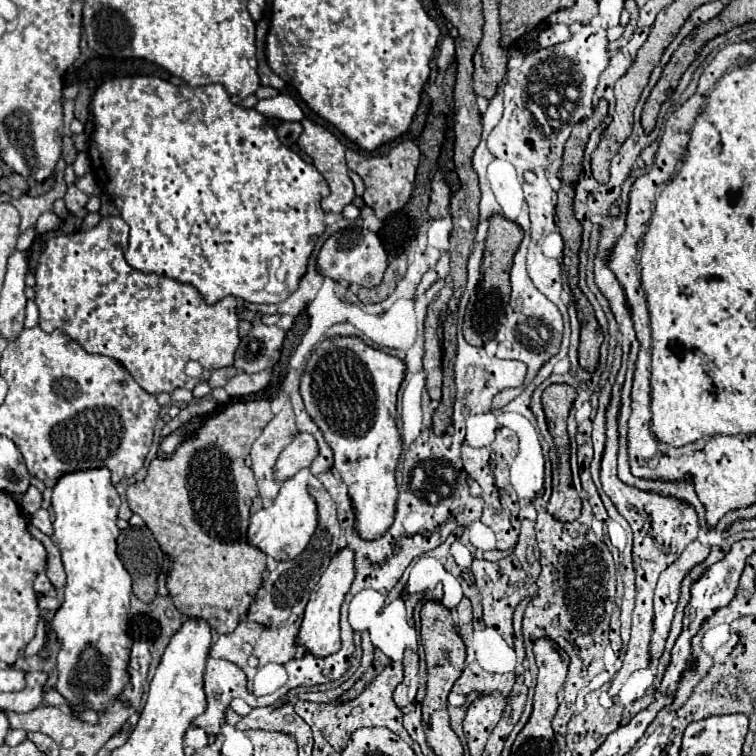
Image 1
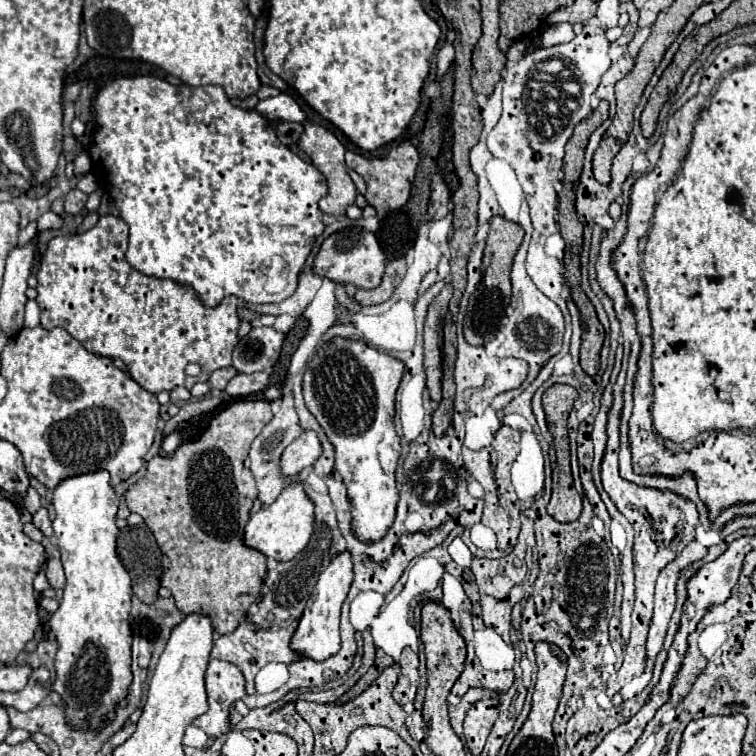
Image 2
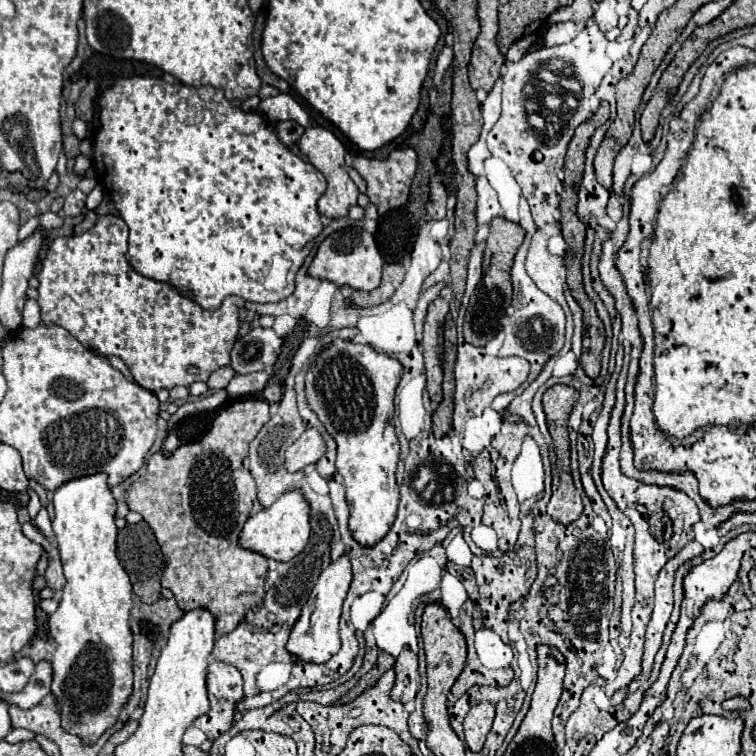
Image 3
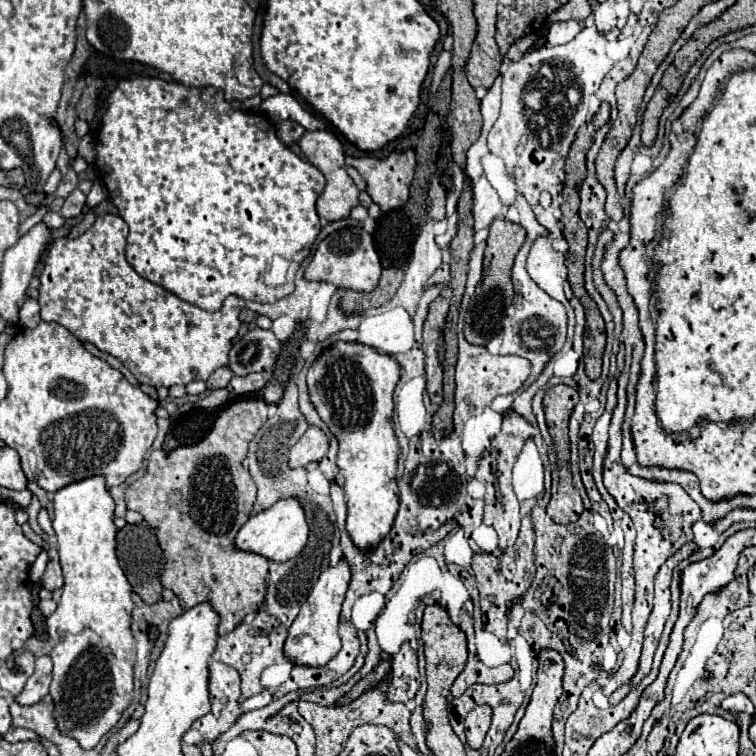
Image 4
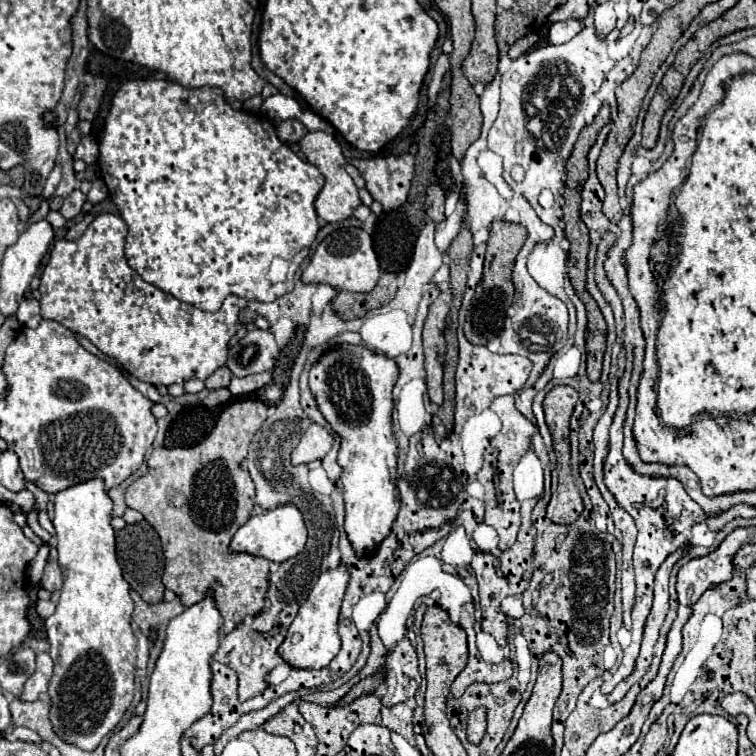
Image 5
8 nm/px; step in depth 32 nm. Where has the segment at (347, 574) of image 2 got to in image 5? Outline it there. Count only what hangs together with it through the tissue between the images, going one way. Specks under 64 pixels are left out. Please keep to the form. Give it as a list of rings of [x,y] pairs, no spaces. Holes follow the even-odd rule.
[[[340,564],[334,570],[322,572],[316,586],[312,588],[308,600],[300,606],[298,616],[288,628],[288,636],[280,646],[280,656],[294,668],[326,668],[330,660],[340,652],[340,636],[338,636],[338,614],[340,604],[348,586],[350,574],[346,564]]]

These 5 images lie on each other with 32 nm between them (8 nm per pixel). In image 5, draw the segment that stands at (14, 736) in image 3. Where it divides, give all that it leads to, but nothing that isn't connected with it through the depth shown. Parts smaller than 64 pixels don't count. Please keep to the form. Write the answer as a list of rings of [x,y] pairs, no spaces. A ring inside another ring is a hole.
[[[18,726],[10,728],[10,730],[4,734],[4,738],[10,740],[10,742],[16,742],[16,740],[24,740],[24,742],[40,742],[40,740],[42,740],[42,738],[40,738],[36,732],[32,732],[30,728],[18,728]]]

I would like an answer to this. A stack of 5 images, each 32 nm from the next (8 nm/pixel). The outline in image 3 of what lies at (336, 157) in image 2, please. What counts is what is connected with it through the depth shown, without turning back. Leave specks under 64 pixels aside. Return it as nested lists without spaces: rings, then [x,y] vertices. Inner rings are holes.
[[[308,126],[306,132],[302,134],[300,142],[298,142],[300,150],[308,156],[308,160],[324,174],[326,182],[328,182],[328,190],[324,192],[324,196],[318,200],[318,210],[320,214],[328,216],[328,218],[340,218],[340,216],[346,216],[348,214],[348,208],[356,204],[356,198],[358,198],[358,188],[356,184],[350,180],[348,172],[344,170],[344,154],[346,154],[346,148],[342,146],[342,142],[326,128],[322,126]]]

